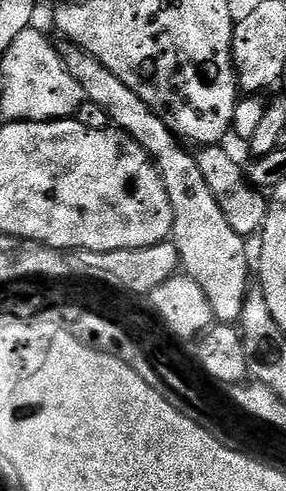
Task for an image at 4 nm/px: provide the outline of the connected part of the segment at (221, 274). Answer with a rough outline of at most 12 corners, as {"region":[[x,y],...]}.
{"region":[[70,46],[83,97],[149,154],[181,271],[217,323],[252,291],[247,237],[224,219],[197,155],[108,66]]}

